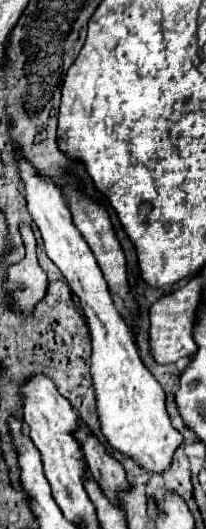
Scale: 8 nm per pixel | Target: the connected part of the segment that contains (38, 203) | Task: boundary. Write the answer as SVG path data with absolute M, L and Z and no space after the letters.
M25 155L17 157L17 169L25 185L27 211L41 231L47 257L61 269L71 293L79 297L83 315L89 325L93 343L91 377L101 431L115 451L133 459L145 473L163 475L171 467L177 447L183 443L183 435L171 425L165 405L165 391L143 365L129 327L113 305L101 269L71 221L71 213L59 187L51 177L39 173Z

